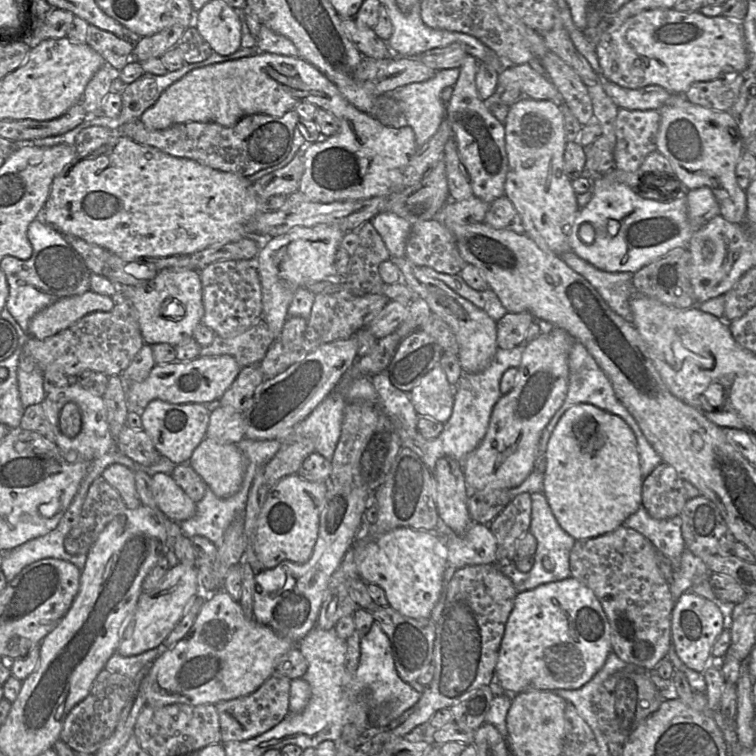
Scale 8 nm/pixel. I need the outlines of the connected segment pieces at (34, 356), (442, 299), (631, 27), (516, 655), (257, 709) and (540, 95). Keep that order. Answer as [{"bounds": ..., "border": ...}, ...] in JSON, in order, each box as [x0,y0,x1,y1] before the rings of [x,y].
[{"bounds":[22,298,144,378],"border":[[[126,298],[116,300],[110,312],[93,312],[69,328],[46,339],[30,337],[22,354],[30,358],[44,373],[58,371],[74,378],[83,371],[96,371],[108,377],[121,375],[144,345],[137,312]]]},{"bounds":[390,258,497,373],"border":[[[390,258],[399,268],[403,282],[429,305],[432,313],[444,320],[452,329],[459,346],[458,360],[462,373],[478,373],[485,370],[497,350],[497,322],[486,312],[461,297],[442,281],[424,274],[419,266],[406,258]]]},{"bounds":[595,9,748,95],"border":[[[655,9],[641,12],[626,20],[615,31],[604,34],[595,46],[595,53],[601,75],[619,86],[637,89],[656,85],[680,95],[696,82],[712,81],[727,73],[744,73],[748,68],[743,21],[734,21],[722,15],[707,17],[699,11]]]},{"bounds":[495,576,611,695],"border":[[[570,576],[517,594],[500,644],[495,679],[508,695],[528,690],[575,690],[601,670],[611,650],[610,625],[598,598],[590,588]]]},{"bounds":[217,672,291,743],"border":[[[274,672],[253,693],[217,703],[221,731],[220,743],[251,739],[279,724],[289,713],[290,686],[291,679]]]},{"bounds":[497,63,565,106],"border":[[[529,63],[504,68],[498,75],[497,83],[497,91],[517,88],[531,99],[550,100],[558,106],[565,103],[561,93],[549,78],[538,74]]]}]

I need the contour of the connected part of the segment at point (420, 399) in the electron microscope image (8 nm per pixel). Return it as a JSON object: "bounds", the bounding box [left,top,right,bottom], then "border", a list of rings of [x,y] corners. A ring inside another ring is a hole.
{"bounds":[409,366,452,423],"border":[[[435,366],[426,373],[409,392],[409,397],[418,415],[445,423],[452,413],[452,387],[440,367]]]}

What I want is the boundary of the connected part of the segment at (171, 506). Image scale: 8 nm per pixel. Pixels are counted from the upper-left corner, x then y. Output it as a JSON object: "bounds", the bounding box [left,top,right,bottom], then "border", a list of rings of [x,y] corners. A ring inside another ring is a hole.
{"bounds":[152,473,196,523],"border":[[[157,473],[152,477],[153,495],[157,509],[178,523],[196,513],[196,503],[177,485],[171,474]]]}

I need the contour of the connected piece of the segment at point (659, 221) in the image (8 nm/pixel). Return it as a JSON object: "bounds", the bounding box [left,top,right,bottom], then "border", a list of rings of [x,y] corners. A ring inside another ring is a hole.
{"bounds":[568,175,698,274],"border":[[[592,175],[592,198],[590,202],[580,208],[568,234],[570,250],[579,258],[596,268],[606,272],[625,272],[633,274],[644,266],[665,256],[671,250],[686,248],[693,232],[698,227],[690,222],[687,214],[687,198],[685,195],[672,201],[656,201],[645,199],[630,187]],[[583,223],[590,223],[594,231],[593,240],[589,243],[579,238],[579,228]]]}

